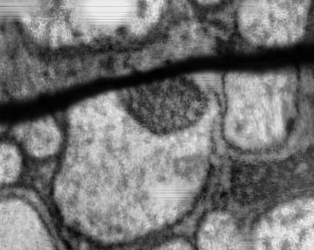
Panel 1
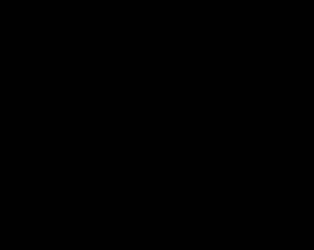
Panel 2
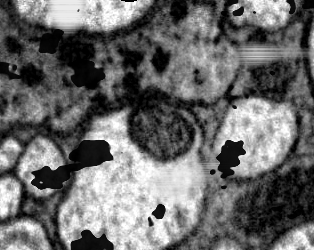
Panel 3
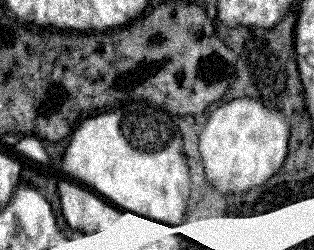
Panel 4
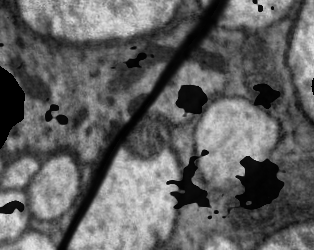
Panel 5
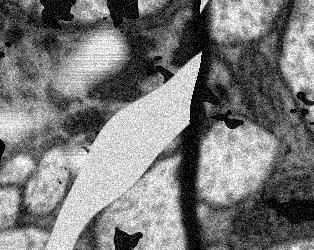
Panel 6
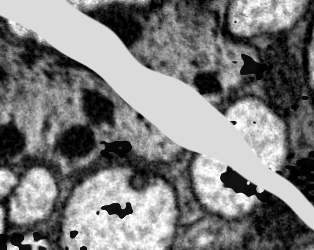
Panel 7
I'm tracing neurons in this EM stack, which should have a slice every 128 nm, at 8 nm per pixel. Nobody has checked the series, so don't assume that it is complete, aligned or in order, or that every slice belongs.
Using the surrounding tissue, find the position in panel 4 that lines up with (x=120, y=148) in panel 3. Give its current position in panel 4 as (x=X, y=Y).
(x=106, y=140)

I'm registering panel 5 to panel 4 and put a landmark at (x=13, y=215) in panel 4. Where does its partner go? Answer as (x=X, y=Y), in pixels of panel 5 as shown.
(x=19, y=249)

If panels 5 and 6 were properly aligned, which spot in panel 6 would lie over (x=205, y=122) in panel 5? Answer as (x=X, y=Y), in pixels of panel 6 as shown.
(x=207, y=137)

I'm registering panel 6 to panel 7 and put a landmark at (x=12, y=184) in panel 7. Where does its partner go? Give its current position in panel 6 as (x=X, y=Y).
(x=31, y=175)

